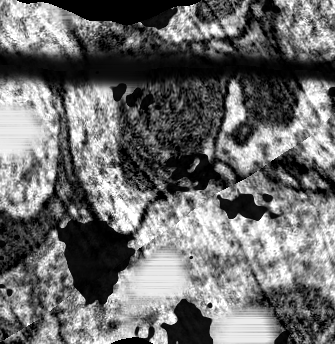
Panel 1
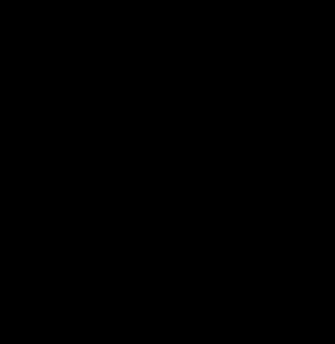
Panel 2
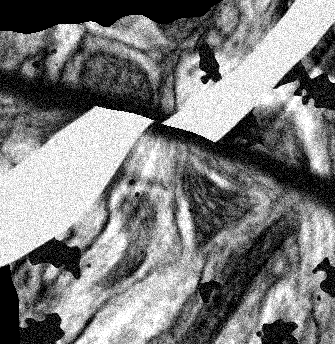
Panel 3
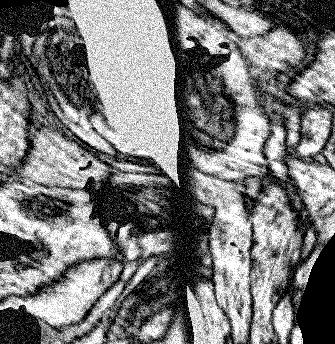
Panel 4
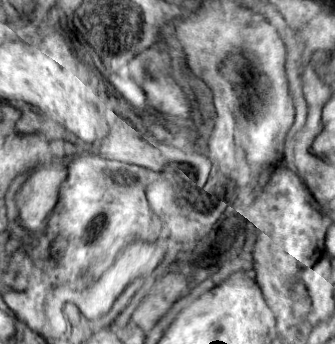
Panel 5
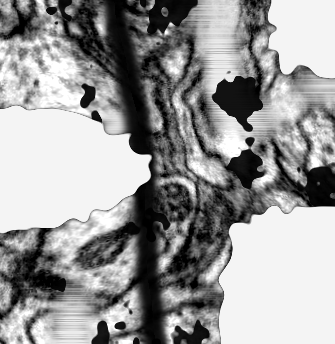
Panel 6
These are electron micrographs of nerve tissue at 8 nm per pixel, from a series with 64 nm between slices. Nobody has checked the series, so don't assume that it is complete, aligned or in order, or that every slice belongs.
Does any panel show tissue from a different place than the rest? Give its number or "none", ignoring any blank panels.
1

